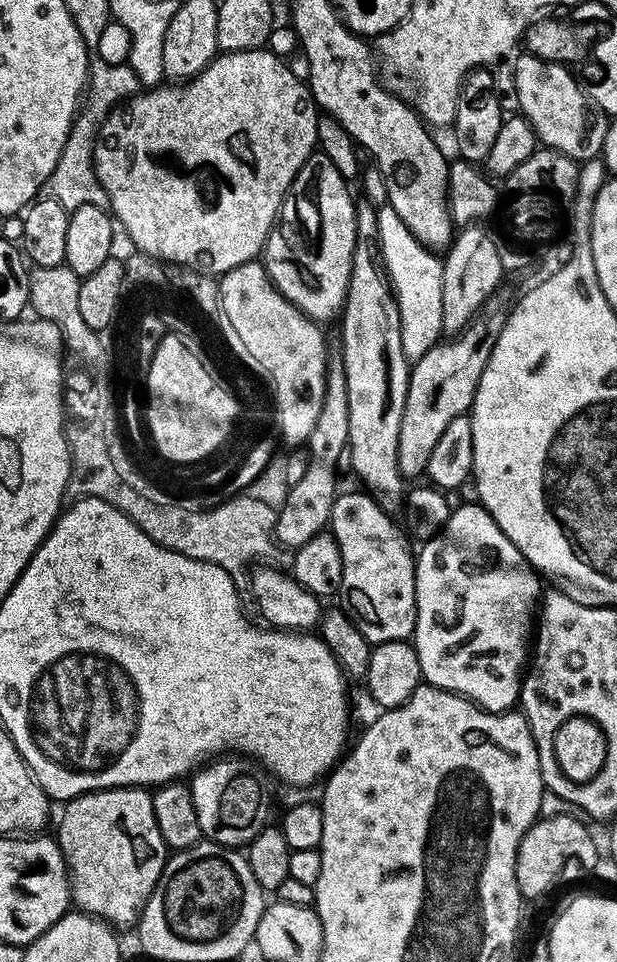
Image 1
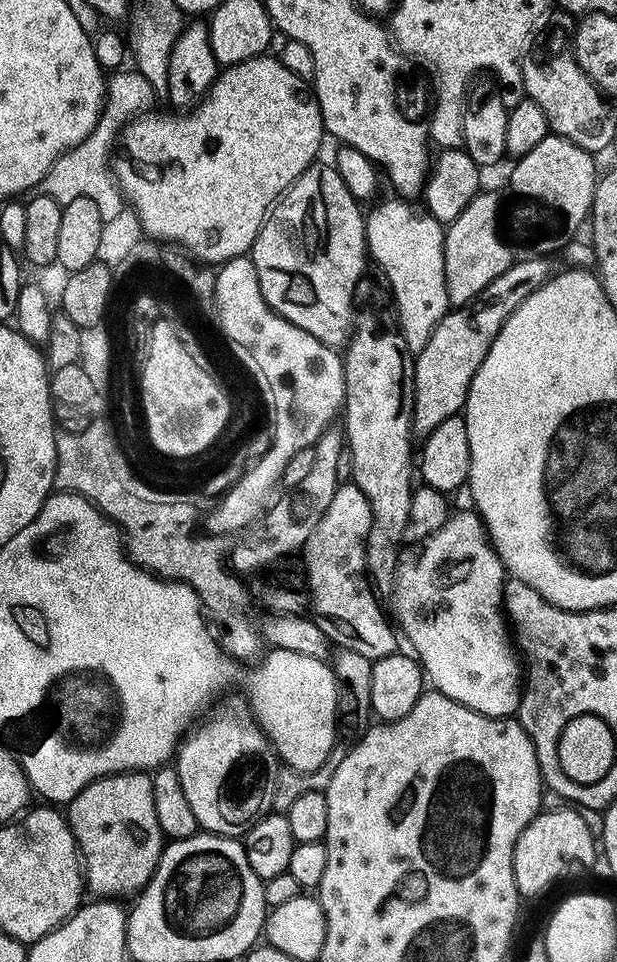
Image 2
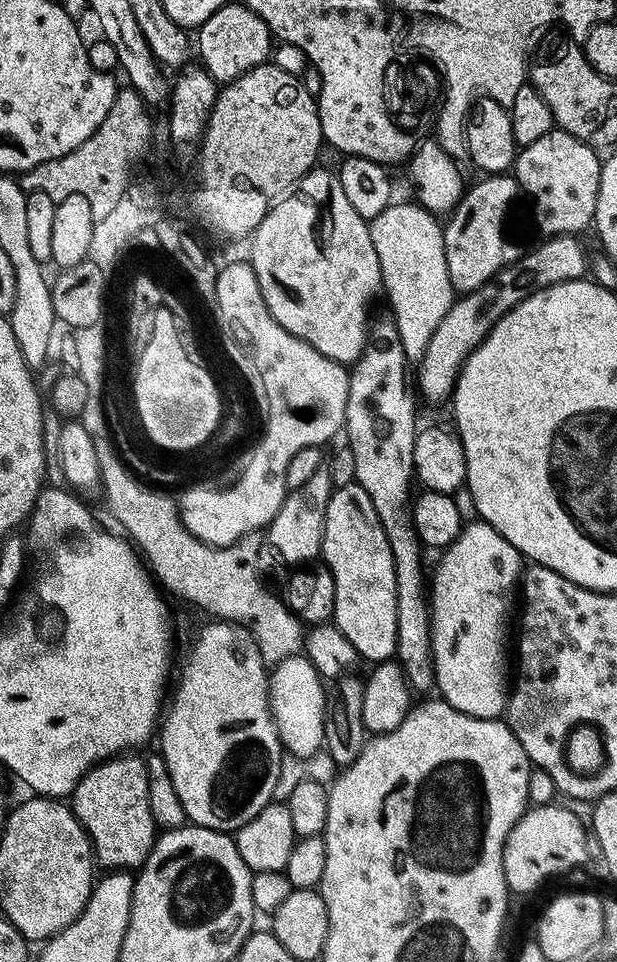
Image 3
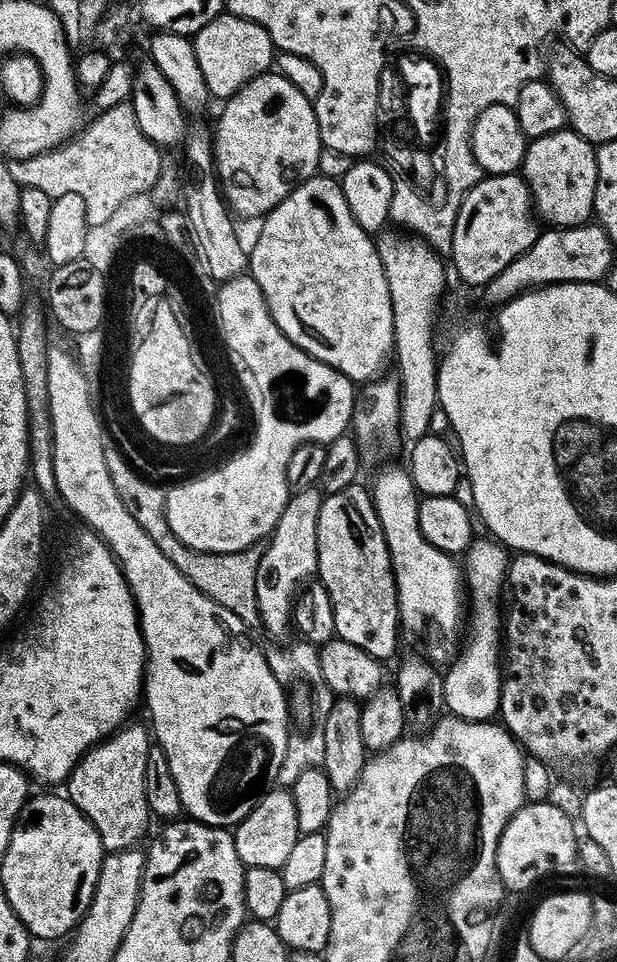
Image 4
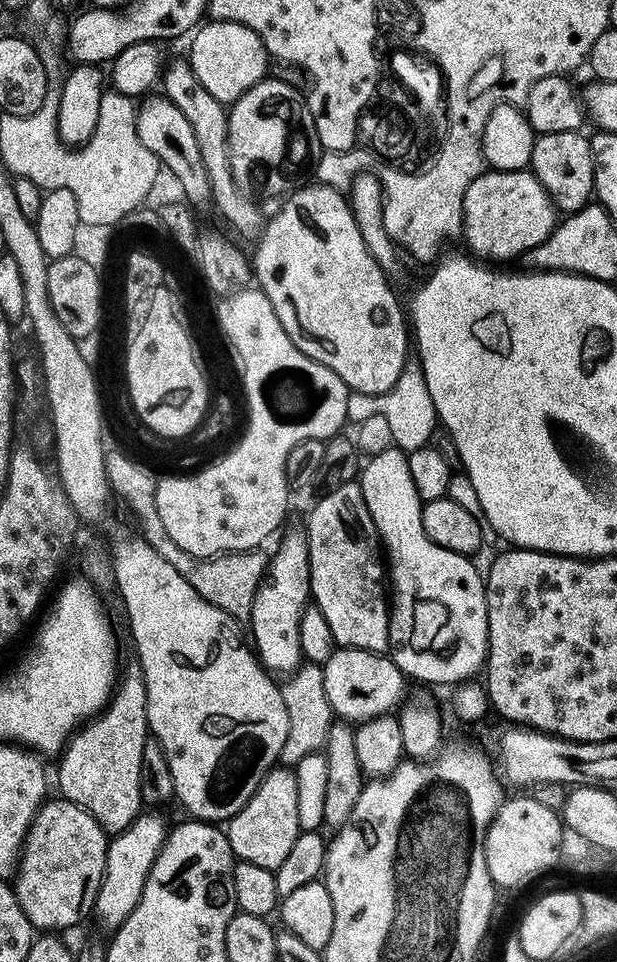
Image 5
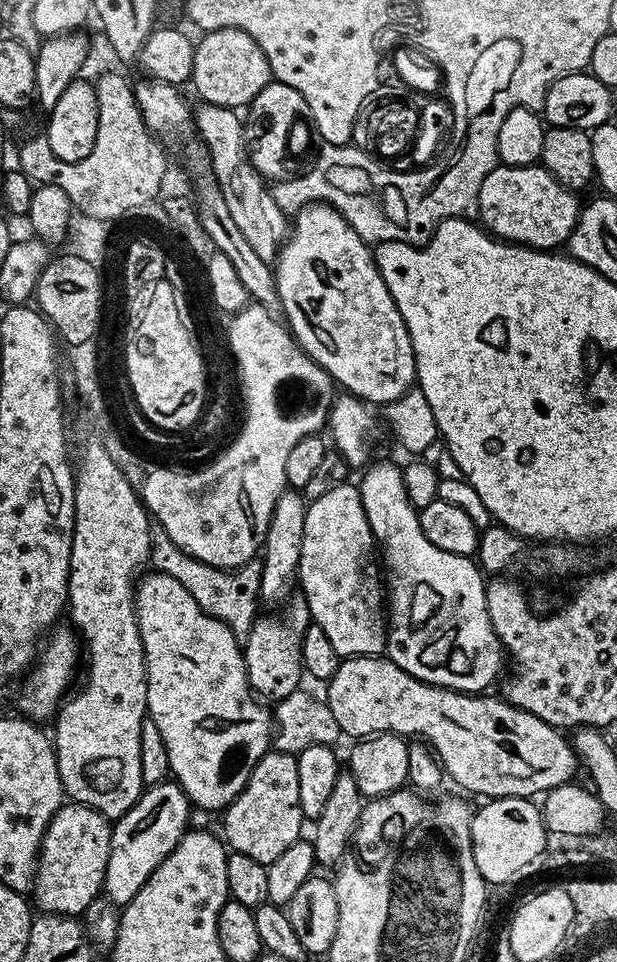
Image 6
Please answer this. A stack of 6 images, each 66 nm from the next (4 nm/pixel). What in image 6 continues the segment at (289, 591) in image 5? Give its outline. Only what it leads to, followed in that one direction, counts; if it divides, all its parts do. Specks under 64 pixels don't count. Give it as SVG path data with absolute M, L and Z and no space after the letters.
M293 595L282 610L281 616L257 615L242 644L248 684L257 697L271 702L280 701L301 687L300 676L304 672L302 638L310 623L308 603L303 595Z

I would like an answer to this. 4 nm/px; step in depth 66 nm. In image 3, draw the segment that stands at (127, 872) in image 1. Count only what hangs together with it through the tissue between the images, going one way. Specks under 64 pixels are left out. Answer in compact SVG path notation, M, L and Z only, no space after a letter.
M117 754L112 757L111 760L103 760L101 764L95 764L93 768L87 772L84 777L80 779L78 782L78 786L74 791L72 791L72 795L70 797L70 807L72 812L75 814L78 822L83 826L86 834L89 836L92 842L92 851L94 853L95 859L97 861L100 860L105 864L105 869L108 870L136 870L143 865L144 859L148 857L150 854L150 850L152 849L152 843L157 838L158 829L156 827L156 823L154 822L154 818L150 814L150 790L148 789L148 765L146 763L145 757L142 755L136 756L140 754Z

